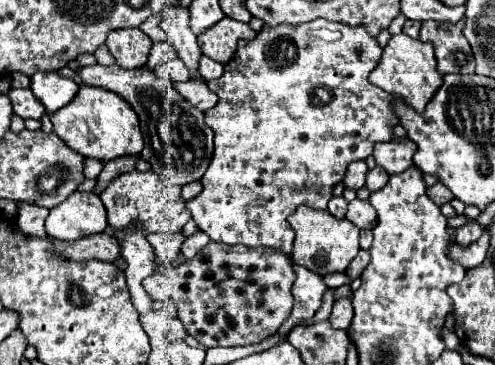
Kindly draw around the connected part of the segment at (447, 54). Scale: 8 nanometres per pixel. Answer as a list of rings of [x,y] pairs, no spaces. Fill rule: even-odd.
[[[462,20],[458,24],[440,24],[440,22],[424,22],[420,30],[420,40],[432,42],[438,60],[438,72],[450,74],[472,74],[474,72],[474,56],[468,40],[462,34]]]

